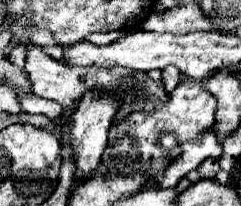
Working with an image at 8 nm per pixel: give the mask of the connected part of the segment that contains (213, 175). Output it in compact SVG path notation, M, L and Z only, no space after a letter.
M206 159L206 163L202 163L202 167L198 167L198 171L200 171L202 177L206 177L206 179L218 179L220 165L218 165L216 159Z

